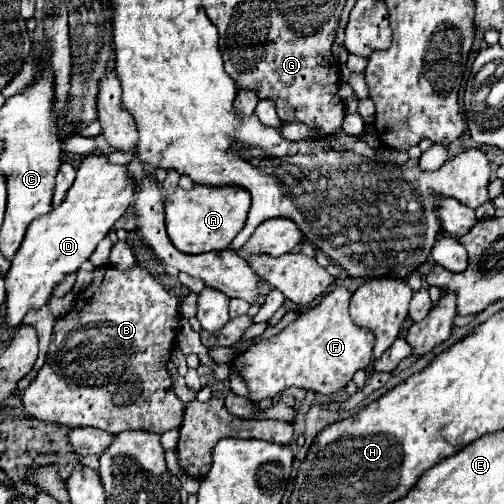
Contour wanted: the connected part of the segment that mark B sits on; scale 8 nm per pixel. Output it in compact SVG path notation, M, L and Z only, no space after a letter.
M139 264L129 272L113 266L95 268L93 282L77 296L73 310L57 318L53 326L51 346L43 368L31 386L23 392L23 406L27 416L61 424L67 428L91 426L105 432L147 430L163 434L181 426L183 402L173 392L173 382L167 370L175 336L177 336L179 302Z

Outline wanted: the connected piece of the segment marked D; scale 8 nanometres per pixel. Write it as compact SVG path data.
M105 154L85 156L77 168L77 178L65 198L65 204L31 222L25 240L11 262L11 270L5 278L7 326L21 326L31 308L45 306L55 284L67 274L77 272L77 268L91 256L95 246L109 234L113 224L133 204L135 180L131 178L127 166L111 164Z

